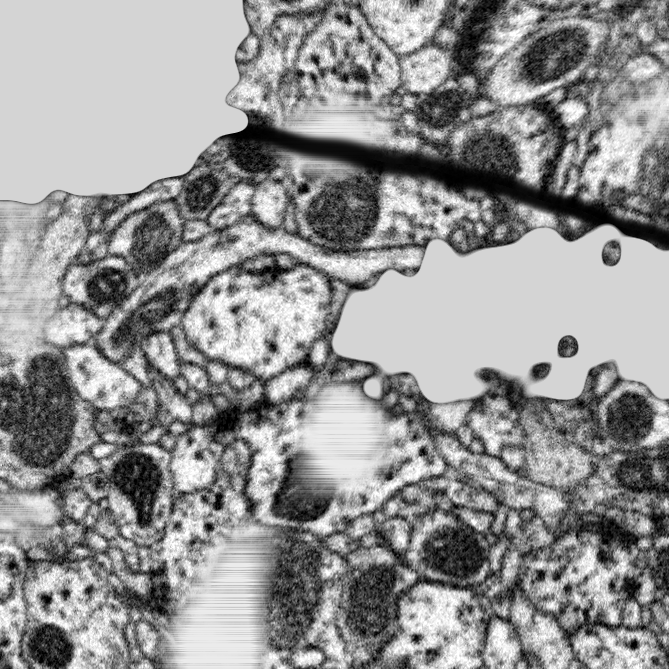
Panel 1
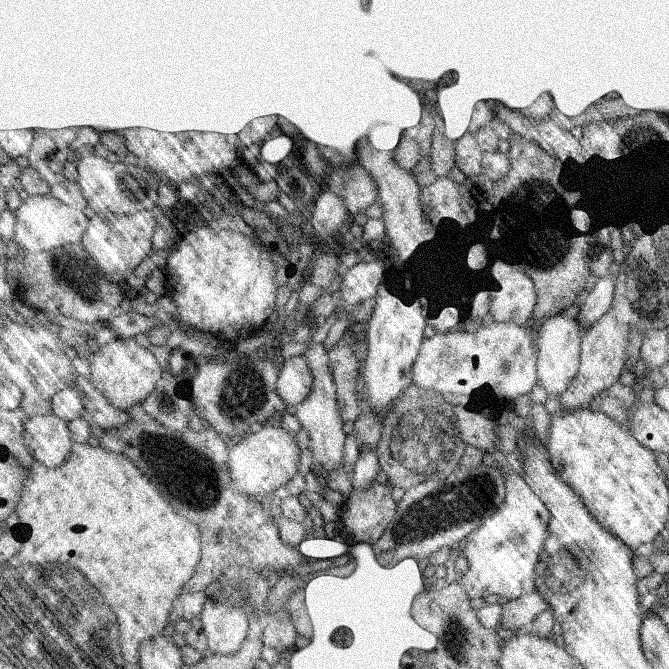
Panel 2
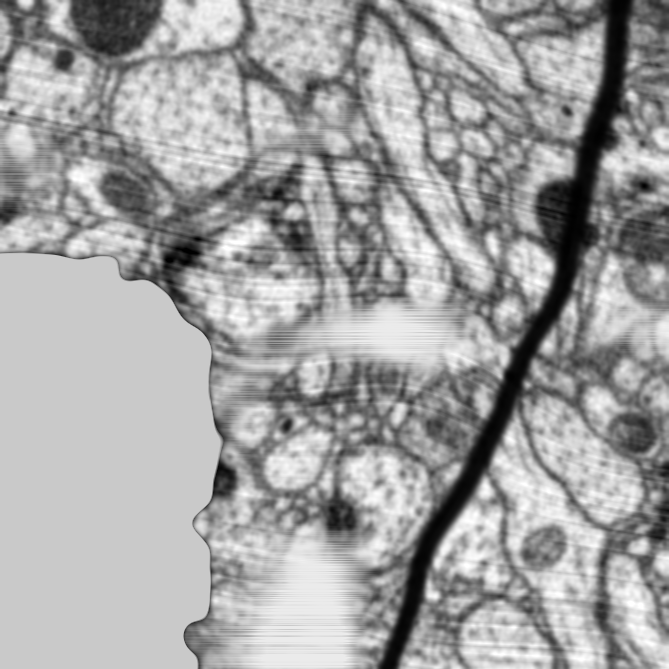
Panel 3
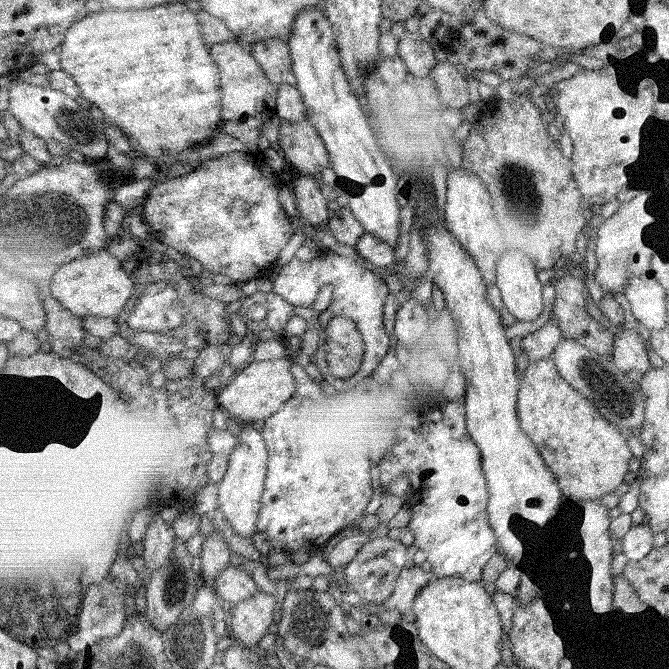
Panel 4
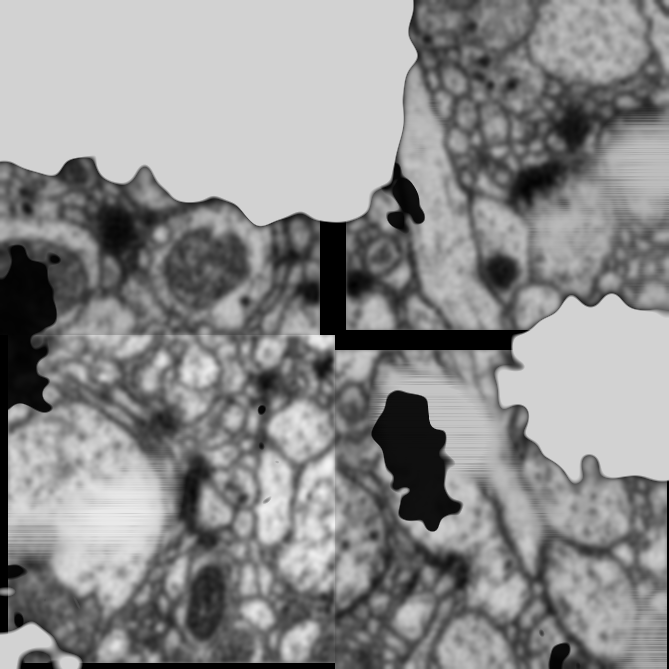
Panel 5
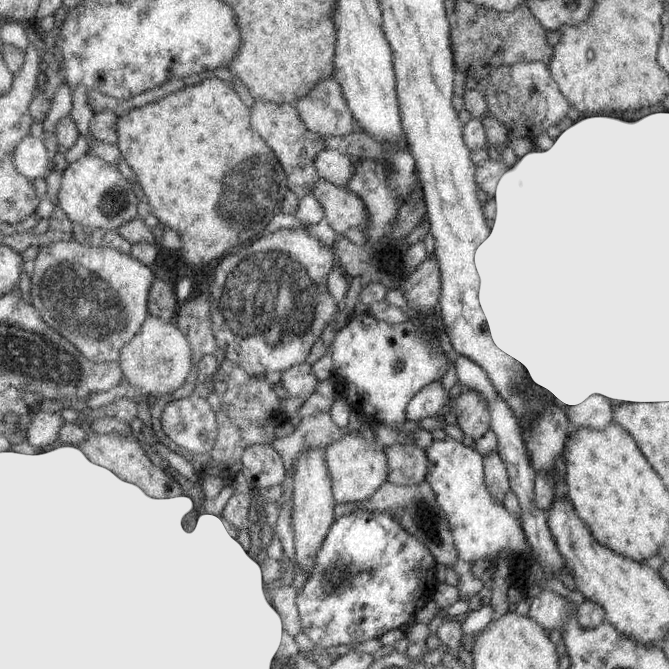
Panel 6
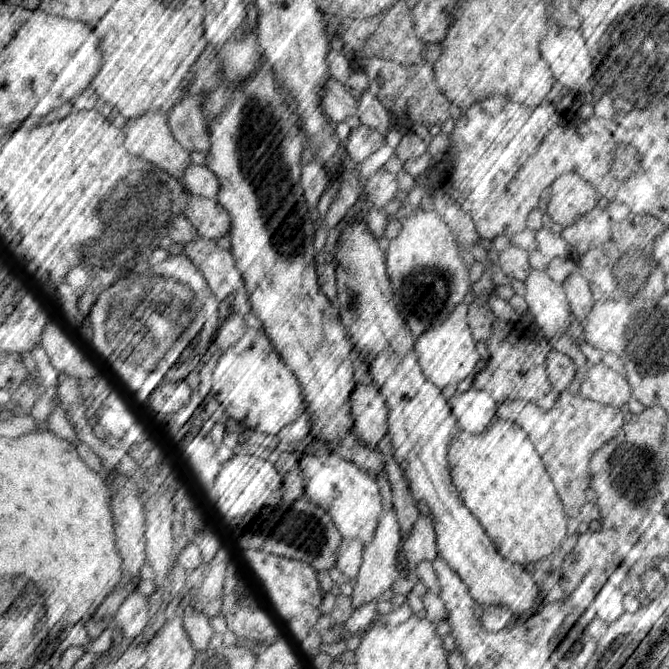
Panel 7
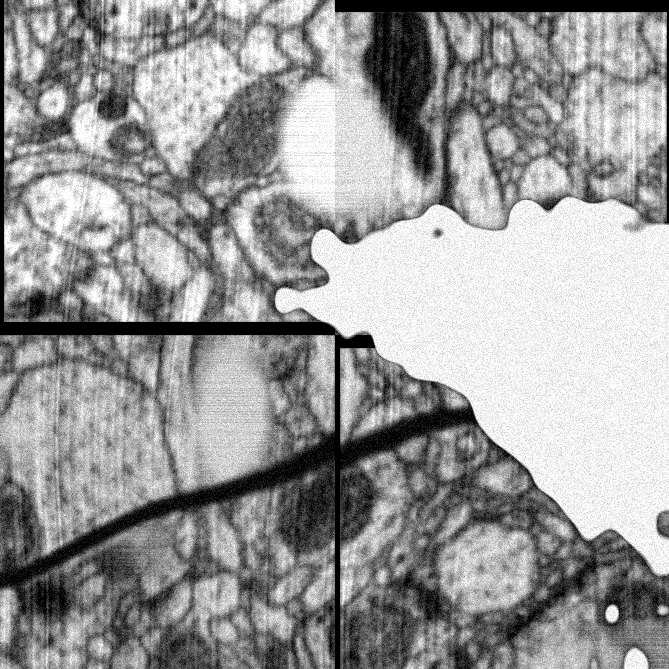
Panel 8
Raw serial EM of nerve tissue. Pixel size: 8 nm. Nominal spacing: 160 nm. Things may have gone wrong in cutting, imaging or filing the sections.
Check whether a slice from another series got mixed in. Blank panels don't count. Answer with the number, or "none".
1

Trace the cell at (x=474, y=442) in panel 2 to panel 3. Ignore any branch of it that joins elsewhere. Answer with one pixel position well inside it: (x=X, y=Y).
(x=485, y=403)

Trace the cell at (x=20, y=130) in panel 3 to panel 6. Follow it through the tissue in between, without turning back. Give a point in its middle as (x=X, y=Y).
(x=33, y=155)

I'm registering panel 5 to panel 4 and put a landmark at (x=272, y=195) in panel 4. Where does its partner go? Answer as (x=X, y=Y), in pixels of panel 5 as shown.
(x=264, y=240)

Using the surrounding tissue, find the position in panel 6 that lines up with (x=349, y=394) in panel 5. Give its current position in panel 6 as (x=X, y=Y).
(x=397, y=416)

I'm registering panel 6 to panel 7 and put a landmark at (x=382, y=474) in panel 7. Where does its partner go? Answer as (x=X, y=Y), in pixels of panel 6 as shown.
(x=490, y=459)

